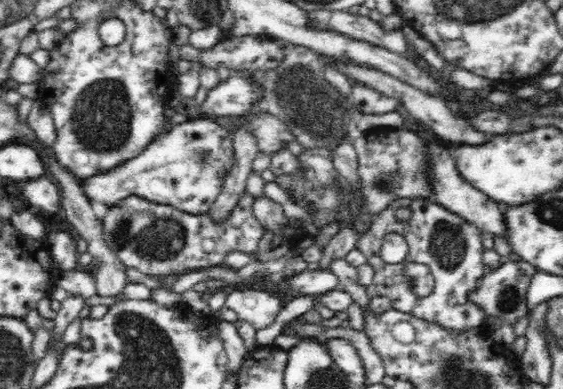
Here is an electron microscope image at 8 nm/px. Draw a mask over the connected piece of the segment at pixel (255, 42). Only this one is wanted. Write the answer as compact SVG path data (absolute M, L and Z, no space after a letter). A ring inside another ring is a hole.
M255 35L237 36L203 50L198 61L201 65L215 70L224 63L229 71L260 68L267 73L278 66L285 51L285 47L279 46L275 41L262 41Z

